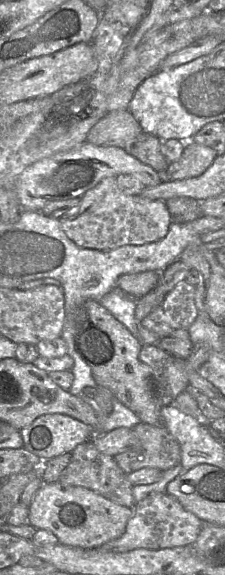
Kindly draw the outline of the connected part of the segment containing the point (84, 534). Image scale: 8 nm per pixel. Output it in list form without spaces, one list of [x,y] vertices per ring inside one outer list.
[[[55,482],[43,483],[36,492],[29,507],[27,522],[36,530],[51,531],[63,545],[95,549],[121,537],[133,514],[133,508],[119,505],[90,489]]]

